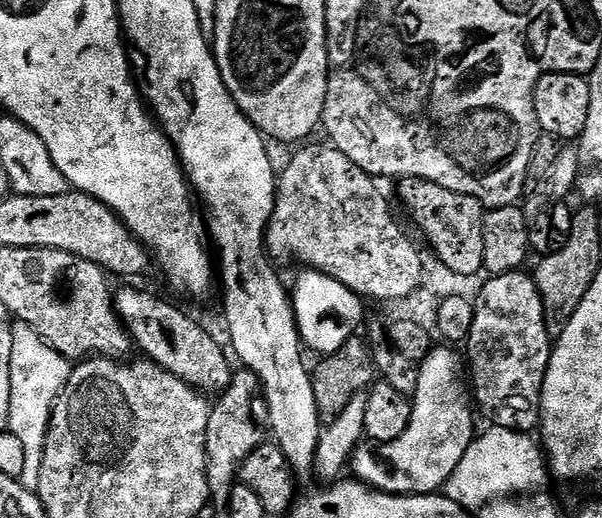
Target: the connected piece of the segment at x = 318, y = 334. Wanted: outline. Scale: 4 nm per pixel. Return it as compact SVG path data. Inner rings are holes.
M308 268L300 272L302 274L298 276L297 283L291 286L291 297L302 343L308 349L310 346L317 356L333 354L339 348L343 348L348 338L358 333L357 325L365 314L366 303L360 294L351 292L331 276Z

